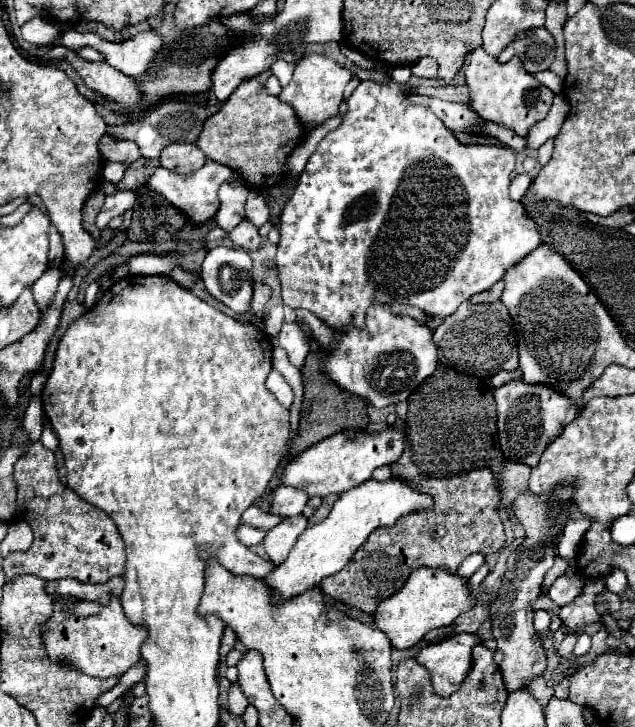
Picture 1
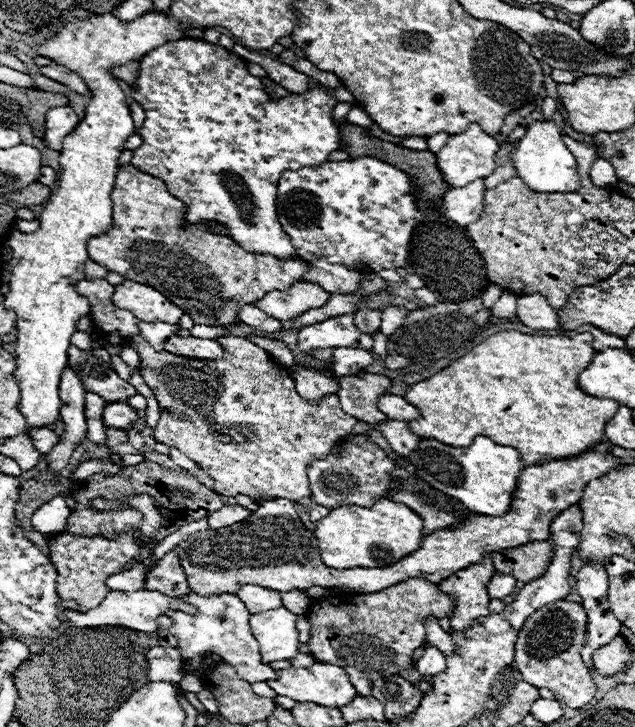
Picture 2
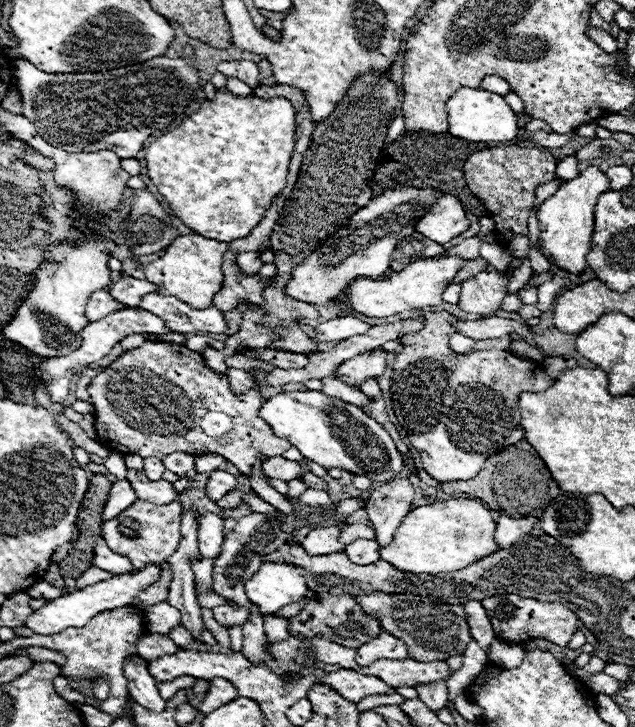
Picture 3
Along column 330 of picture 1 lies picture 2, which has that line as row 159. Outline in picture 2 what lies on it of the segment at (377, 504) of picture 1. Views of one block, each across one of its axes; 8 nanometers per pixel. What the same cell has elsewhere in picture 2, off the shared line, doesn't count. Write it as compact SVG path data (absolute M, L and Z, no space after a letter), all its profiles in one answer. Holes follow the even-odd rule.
M536 120L528 124L526 134L518 140L518 146L510 152L510 160L518 176L534 192L572 192L580 186L578 172L576 172L576 158L562 142L562 134L554 122Z

